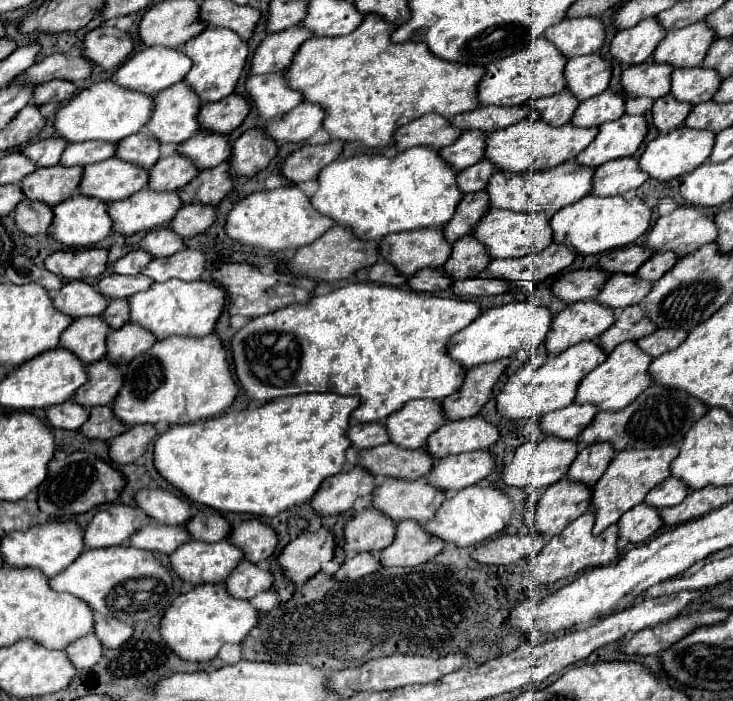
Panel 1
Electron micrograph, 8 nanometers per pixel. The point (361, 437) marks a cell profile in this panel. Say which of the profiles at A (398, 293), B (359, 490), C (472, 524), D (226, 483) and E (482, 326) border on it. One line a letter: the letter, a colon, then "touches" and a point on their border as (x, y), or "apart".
A: touches (368, 422)
B: apart
C: apart
D: touches (347, 435)
E: apart

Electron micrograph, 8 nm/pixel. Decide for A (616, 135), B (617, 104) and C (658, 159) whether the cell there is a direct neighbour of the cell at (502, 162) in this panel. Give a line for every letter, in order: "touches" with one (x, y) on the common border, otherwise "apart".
A: touches (589, 143)
B: touches (583, 126)
C: apart

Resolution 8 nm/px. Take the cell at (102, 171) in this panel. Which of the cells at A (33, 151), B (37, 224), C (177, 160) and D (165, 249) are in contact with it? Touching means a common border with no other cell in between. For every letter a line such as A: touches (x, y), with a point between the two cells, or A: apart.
A: apart
B: apart
C: touches (148, 177)
D: apart

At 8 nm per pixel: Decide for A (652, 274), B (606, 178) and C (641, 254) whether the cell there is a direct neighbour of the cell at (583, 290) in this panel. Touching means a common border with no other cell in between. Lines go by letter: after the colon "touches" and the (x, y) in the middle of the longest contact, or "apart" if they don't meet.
A: apart
B: apart
C: touches (603, 269)

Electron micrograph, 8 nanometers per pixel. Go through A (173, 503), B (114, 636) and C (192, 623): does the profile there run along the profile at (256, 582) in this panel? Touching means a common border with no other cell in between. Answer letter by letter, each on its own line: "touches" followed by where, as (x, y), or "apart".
A: apart
B: apart
C: touches (231, 594)

